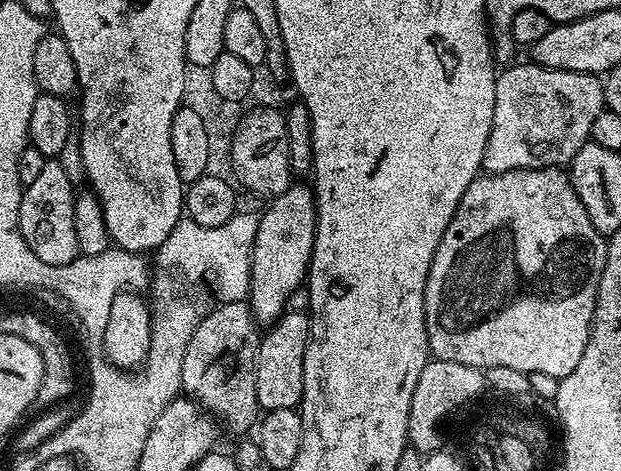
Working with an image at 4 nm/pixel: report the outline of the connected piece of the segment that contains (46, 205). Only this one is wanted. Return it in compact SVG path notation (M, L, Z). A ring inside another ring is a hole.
M56 158L45 159L38 178L20 193L20 233L22 238L47 264L71 264L78 253L74 238L74 202L72 180Z

